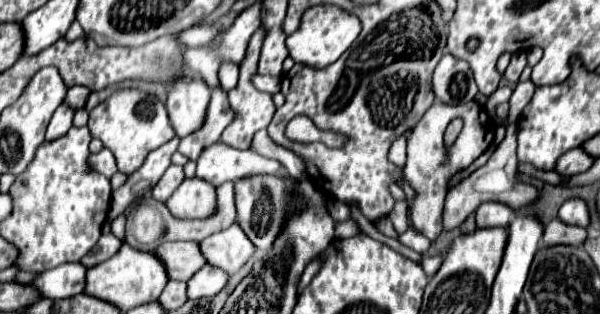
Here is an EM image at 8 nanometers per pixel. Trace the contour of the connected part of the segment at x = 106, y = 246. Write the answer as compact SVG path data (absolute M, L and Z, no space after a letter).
M104 234L98 240L98 244L80 260L80 264L84 264L86 268L92 268L92 266L96 266L96 264L112 258L118 252L120 246L122 246L122 242L118 238L114 238L112 234Z

